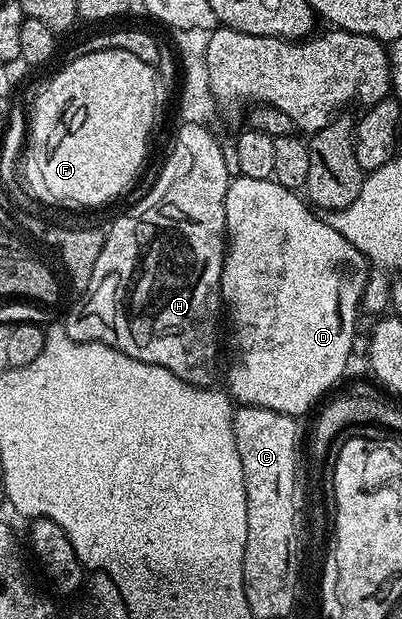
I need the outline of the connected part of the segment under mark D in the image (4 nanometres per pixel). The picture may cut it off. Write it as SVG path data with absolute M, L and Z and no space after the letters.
M238 175L230 182L226 196L228 244L222 264L222 300L228 306L228 321L230 317L238 344L238 354L230 365L228 393L239 406L255 405L301 418L301 413L313 410L335 388L333 385L341 379L350 361L354 324L372 269L366 256L333 229L329 220L321 221L317 215L295 190L286 189L279 181Z

